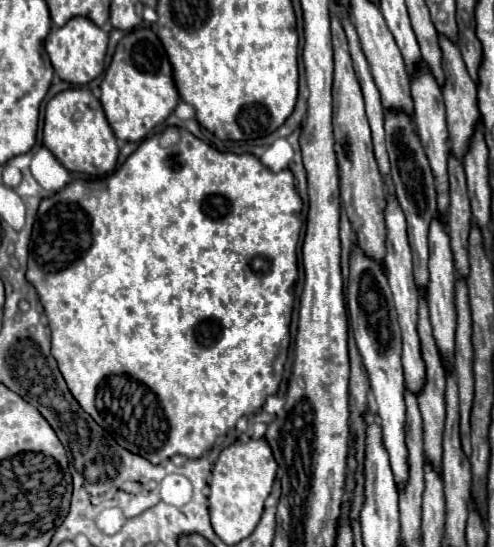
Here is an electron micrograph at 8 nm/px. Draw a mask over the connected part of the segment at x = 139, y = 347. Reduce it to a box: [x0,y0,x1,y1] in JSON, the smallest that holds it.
[26,126,302,464]

